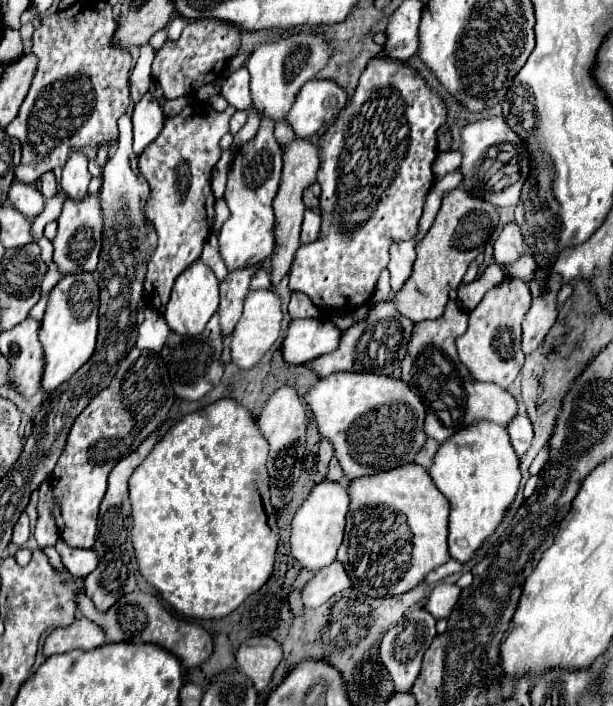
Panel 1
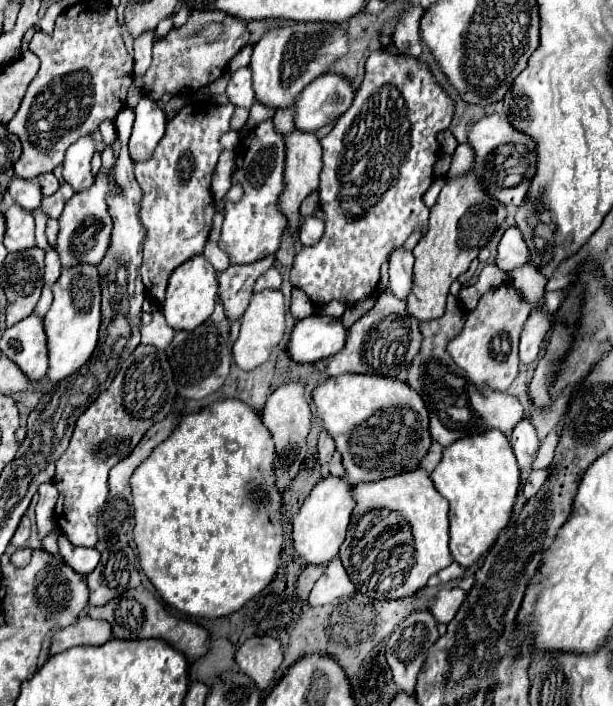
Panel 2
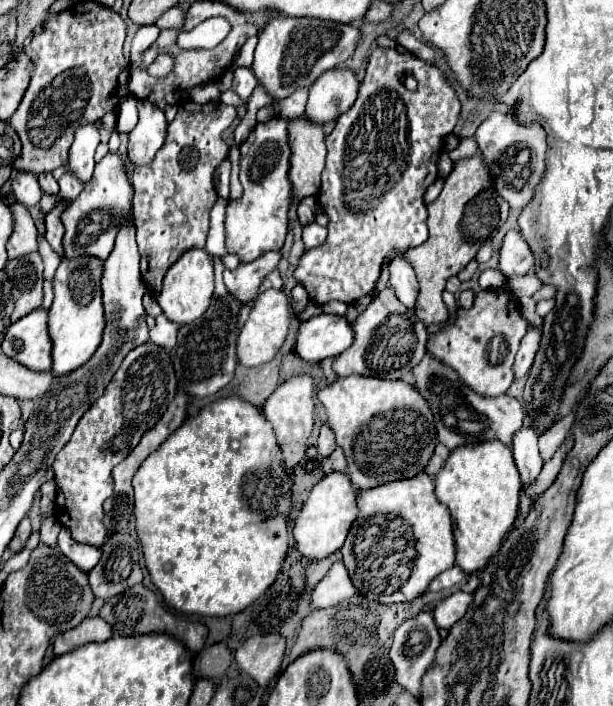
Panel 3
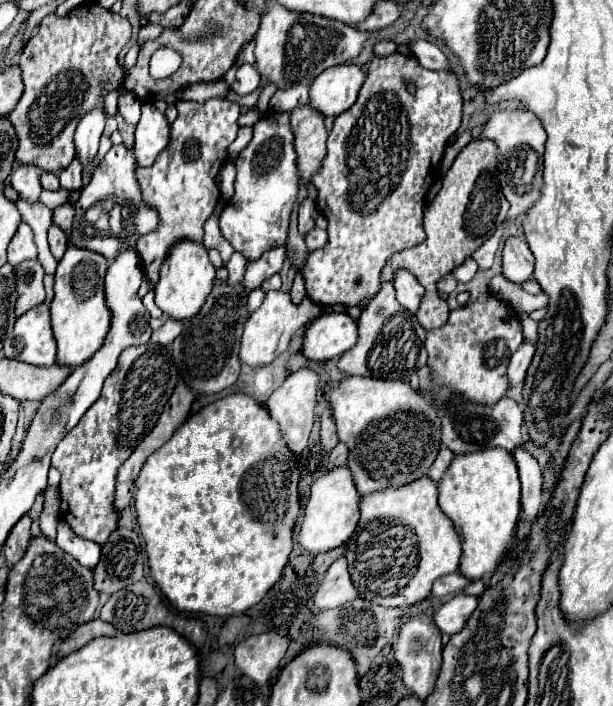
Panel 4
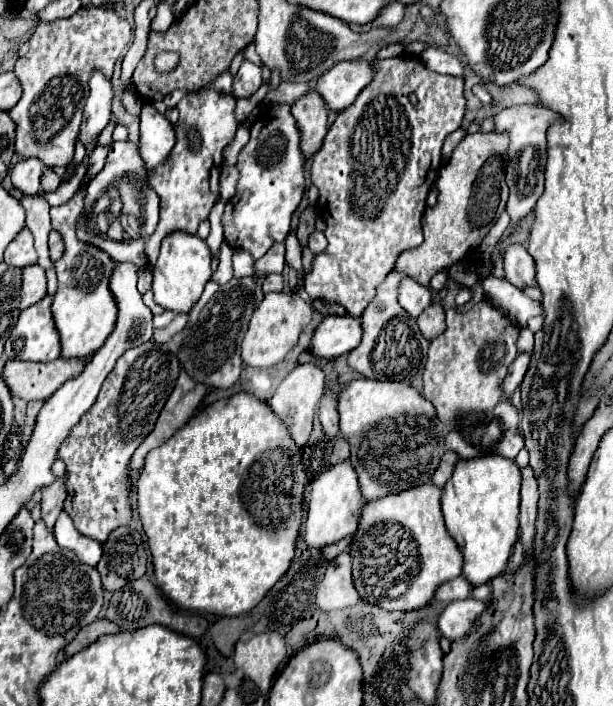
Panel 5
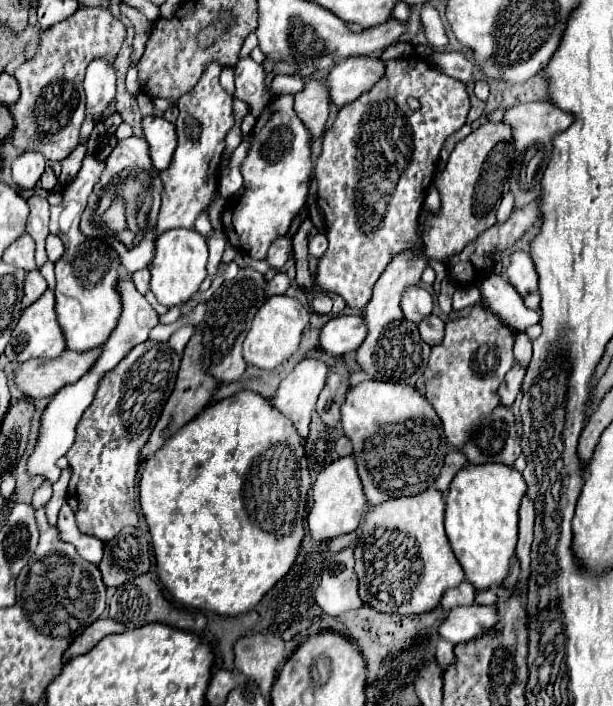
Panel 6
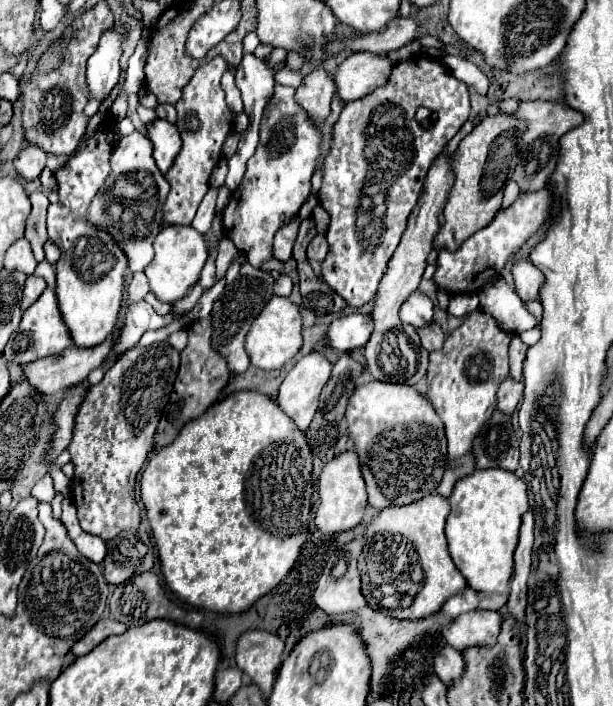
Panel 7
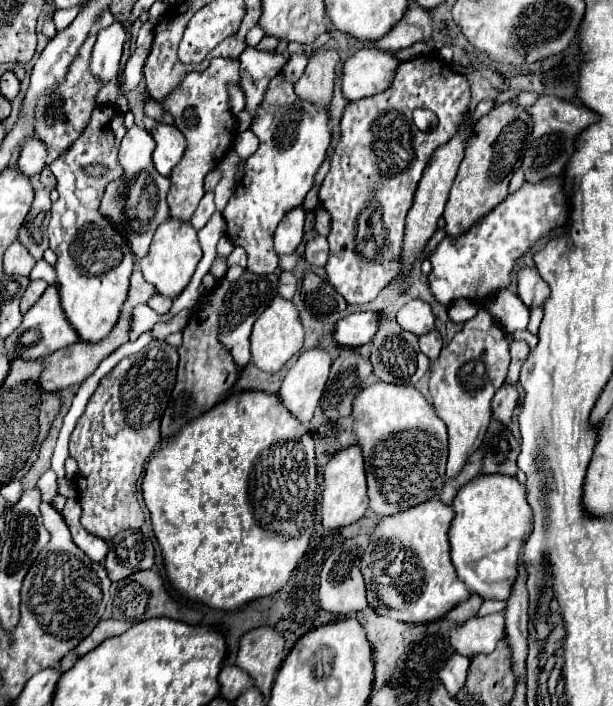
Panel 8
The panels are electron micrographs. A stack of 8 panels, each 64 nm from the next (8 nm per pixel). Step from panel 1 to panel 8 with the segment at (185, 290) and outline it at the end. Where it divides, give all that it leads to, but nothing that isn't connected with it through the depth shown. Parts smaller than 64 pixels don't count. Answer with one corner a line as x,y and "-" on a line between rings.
168,218
164,224
160,224
156,228
148,256
144,256
144,260
140,260
140,270
142,270
144,278
150,284
154,284
158,294
174,298
188,286
200,258
202,258
202,250
200,250
198,236
196,236
196,230
192,228
192,224

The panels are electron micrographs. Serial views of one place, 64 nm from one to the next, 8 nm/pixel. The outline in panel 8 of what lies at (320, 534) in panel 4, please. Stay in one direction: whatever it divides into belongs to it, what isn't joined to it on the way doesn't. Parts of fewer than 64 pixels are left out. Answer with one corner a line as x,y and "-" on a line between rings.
348,446
336,452
324,468
324,490
322,490
322,526
326,528
342,528
364,516
368,508
366,494
366,472
364,472
364,456
360,446

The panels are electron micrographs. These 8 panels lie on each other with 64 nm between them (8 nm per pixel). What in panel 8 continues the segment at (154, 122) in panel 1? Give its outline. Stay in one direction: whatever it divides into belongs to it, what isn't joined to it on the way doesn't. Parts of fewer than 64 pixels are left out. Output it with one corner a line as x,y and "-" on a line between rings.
158,124
156,130
152,132
152,136
154,136
154,142
156,142
156,150
154,150
154,156
152,156
154,168
162,176
168,178
172,168
184,156
186,140
176,126
168,126
168,124

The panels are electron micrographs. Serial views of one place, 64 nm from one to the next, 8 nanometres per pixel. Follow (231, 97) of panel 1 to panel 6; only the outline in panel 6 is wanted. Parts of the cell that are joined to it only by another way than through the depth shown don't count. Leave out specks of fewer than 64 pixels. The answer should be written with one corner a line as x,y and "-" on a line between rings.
250,56
242,58
236,68
236,98
250,106
250,114
260,118
262,110
270,102
270,88
266,86
264,66
254,62

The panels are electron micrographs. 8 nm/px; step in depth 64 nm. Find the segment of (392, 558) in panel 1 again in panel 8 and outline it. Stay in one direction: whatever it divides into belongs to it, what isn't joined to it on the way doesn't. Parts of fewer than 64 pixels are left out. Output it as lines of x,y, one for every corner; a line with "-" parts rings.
434,498
378,522
360,562
370,608
408,624
428,624
428,620
444,618
470,598
468,588
458,580
450,560
448,530
454,516
450,506

